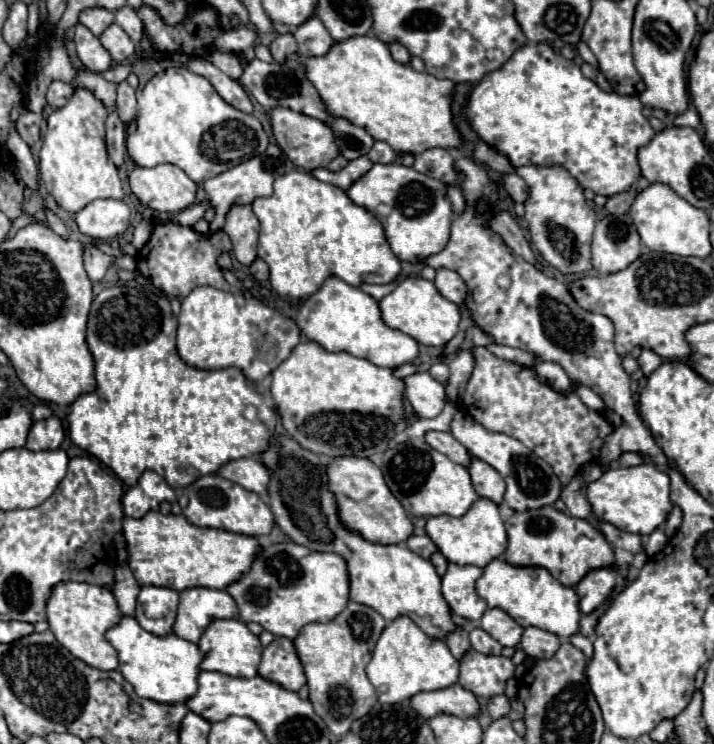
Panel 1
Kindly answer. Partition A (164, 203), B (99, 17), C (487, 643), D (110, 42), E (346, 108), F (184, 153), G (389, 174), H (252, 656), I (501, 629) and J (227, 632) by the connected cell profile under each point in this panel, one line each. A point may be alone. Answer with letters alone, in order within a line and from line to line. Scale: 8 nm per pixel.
A
B
C
D
E
F
G
H J
I

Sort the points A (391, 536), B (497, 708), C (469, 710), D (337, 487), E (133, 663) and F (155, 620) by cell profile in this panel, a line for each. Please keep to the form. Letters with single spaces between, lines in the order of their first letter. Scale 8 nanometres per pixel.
A D
B
C
E
F

